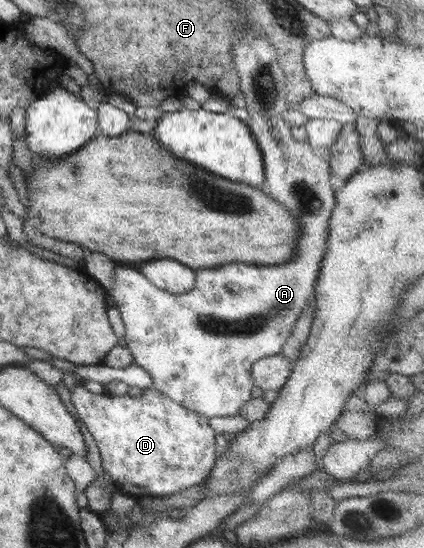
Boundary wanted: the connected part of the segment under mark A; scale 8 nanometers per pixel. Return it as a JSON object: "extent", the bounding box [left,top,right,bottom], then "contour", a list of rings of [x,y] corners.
{"extent":[106,25,334,418],"contour":[[[247,25],[237,27],[235,32],[235,38],[230,44],[230,57],[232,65],[234,66],[235,74],[238,78],[238,85],[240,93],[243,96],[245,102],[244,110],[248,120],[245,122],[248,126],[249,132],[255,139],[261,156],[263,159],[264,166],[264,184],[263,189],[267,196],[270,196],[275,202],[278,202],[286,211],[290,214],[297,225],[299,225],[299,240],[297,240],[297,246],[295,246],[295,252],[293,252],[293,258],[287,260],[285,264],[275,264],[275,266],[247,266],[247,264],[225,264],[225,266],[218,266],[214,269],[202,268],[195,269],[194,271],[194,286],[191,288],[189,293],[181,295],[173,295],[169,292],[163,292],[159,288],[155,288],[147,282],[148,280],[139,272],[131,269],[124,264],[115,264],[114,266],[114,281],[113,289],[106,292],[106,296],[111,296],[113,303],[115,303],[116,309],[119,311],[120,319],[124,326],[124,341],[127,350],[131,353],[133,358],[133,364],[139,366],[142,370],[145,370],[151,377],[152,386],[155,390],[162,393],[163,396],[170,398],[177,402],[177,404],[183,405],[183,408],[187,410],[198,412],[207,418],[217,418],[224,416],[235,416],[238,414],[239,407],[247,400],[251,399],[251,388],[253,388],[252,378],[250,370],[253,364],[261,358],[267,356],[273,356],[278,354],[281,348],[284,347],[287,340],[292,336],[292,328],[295,321],[299,318],[299,315],[305,310],[307,302],[314,299],[314,287],[317,280],[318,270],[320,267],[323,255],[325,255],[325,240],[327,239],[327,228],[328,220],[331,209],[334,207],[334,193],[329,187],[329,166],[322,152],[314,150],[305,141],[297,141],[293,138],[290,131],[290,125],[283,119],[283,115],[287,109],[287,93],[286,93],[286,78],[284,76],[283,69],[278,63],[278,56],[276,50],[272,47],[271,42],[265,38],[265,36],[259,36],[257,32]]]}

